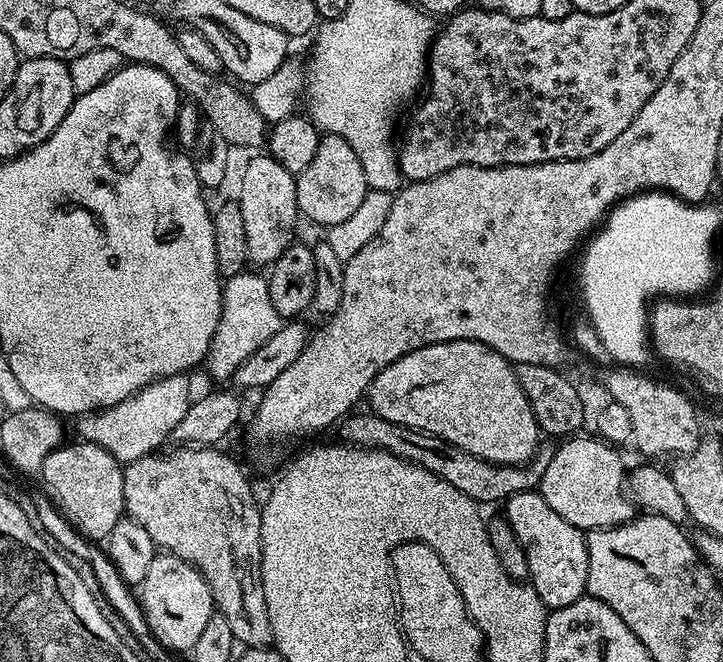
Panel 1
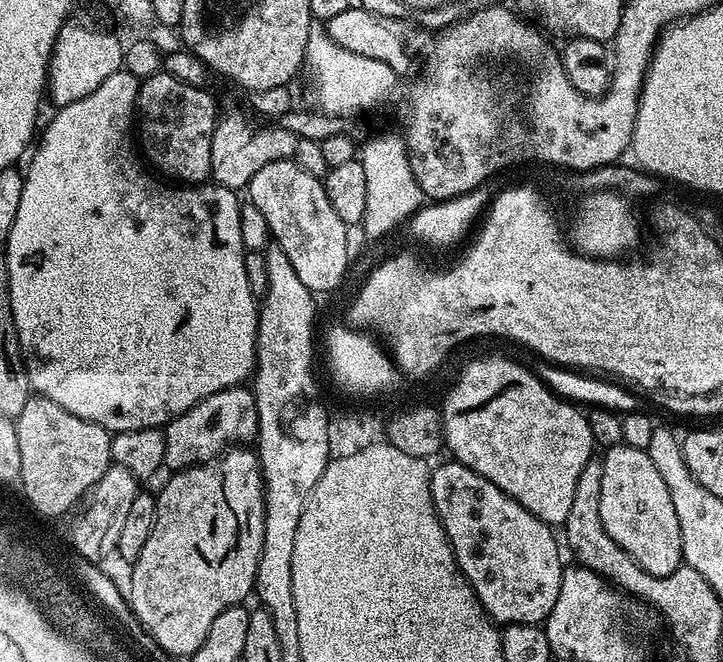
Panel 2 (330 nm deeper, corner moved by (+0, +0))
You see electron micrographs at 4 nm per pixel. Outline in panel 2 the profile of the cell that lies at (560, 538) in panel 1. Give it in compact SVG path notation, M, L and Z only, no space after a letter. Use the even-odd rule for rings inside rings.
M455 462L447 463L440 464L437 468L435 465L431 469L430 494L434 510L446 530L446 538L454 550L454 558L458 562L461 574L468 579L478 602L482 602L486 614L497 625L543 625L550 610L554 610L558 586L562 586L562 574L565 569L565 565L560 564L561 545L558 543L557 533L555 536L552 533L555 531L549 525L542 523L518 502L514 502L514 498L498 490L494 482L470 470L470 466Z

